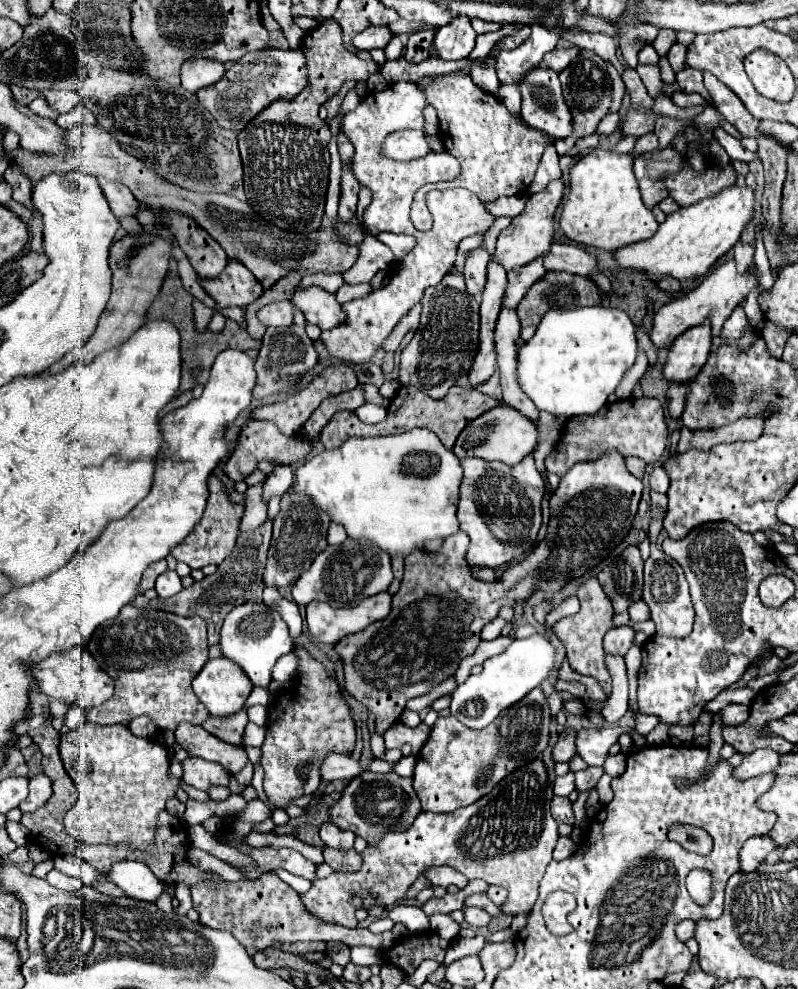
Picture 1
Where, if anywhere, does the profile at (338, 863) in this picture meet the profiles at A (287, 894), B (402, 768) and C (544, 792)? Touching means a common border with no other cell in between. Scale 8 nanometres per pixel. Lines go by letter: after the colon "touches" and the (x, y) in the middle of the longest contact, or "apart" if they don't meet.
A: apart
B: apart
C: touches (356, 870)

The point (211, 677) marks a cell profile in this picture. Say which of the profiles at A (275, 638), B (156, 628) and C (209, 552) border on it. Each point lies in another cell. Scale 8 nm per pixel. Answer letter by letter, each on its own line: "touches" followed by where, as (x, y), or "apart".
A: touches (238, 669)
B: touches (195, 693)
C: apart

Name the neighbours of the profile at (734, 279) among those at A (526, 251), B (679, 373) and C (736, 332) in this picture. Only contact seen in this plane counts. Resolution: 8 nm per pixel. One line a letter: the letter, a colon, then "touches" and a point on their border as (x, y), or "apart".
A: apart
B: touches (690, 328)
C: touches (727, 317)

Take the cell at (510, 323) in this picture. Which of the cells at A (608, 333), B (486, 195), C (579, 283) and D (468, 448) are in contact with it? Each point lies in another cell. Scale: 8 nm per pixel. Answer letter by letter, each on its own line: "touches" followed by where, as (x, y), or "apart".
A: touches (520, 383)
B: apart
C: touches (518, 316)
D: touches (520, 411)

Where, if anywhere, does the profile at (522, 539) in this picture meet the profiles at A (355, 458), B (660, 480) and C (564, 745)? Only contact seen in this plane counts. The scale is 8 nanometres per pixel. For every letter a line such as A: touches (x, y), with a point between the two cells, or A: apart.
A: touches (458, 493)
B: apart
C: apart

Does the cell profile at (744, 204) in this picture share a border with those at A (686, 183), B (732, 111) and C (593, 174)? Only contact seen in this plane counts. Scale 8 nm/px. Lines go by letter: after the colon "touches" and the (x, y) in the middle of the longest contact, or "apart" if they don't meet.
A: touches (708, 196)
B: apart
C: touches (639, 240)

